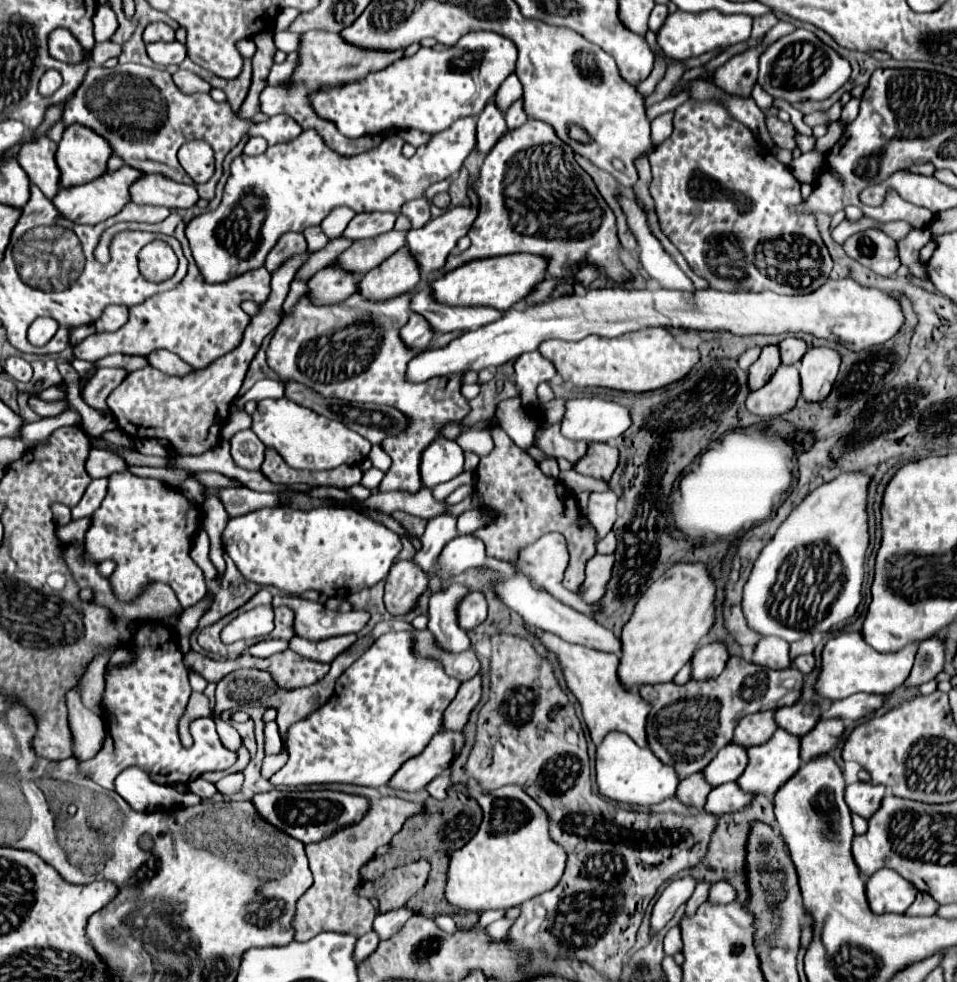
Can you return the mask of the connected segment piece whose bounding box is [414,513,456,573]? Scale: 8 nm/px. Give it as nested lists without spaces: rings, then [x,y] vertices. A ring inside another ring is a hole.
[[[444,513],[444,515],[430,519],[424,535],[420,537],[422,547],[414,555],[414,563],[418,563],[428,573],[436,557],[442,553],[444,545],[454,537],[456,537],[456,517]]]

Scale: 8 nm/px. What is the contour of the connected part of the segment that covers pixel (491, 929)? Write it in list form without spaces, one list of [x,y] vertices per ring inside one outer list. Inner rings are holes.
[[[502,917],[500,921],[496,921],[496,923],[492,923],[492,925],[486,927],[486,935],[490,939],[494,939],[494,941],[500,941],[502,935],[506,935],[506,931],[510,929],[510,925],[512,925],[512,921],[506,919],[506,917]]]

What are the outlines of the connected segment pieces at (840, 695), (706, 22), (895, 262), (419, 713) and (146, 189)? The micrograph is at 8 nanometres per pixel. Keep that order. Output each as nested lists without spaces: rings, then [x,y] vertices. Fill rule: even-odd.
[[[844,633],[834,639],[830,639],[824,649],[822,649],[822,669],[818,673],[818,679],[814,683],[816,695],[836,701],[850,697],[854,693],[890,693],[896,687],[904,685],[904,681],[910,675],[914,655],[916,655],[916,645],[908,645],[898,653],[878,653],[870,645],[866,645],[860,637],[860,633]]]
[[[676,11],[666,17],[664,25],[656,33],[656,41],[668,57],[686,59],[686,57],[698,57],[710,53],[718,47],[730,47],[748,41],[750,27],[752,27],[750,15],[722,15],[718,11],[704,11],[698,15],[690,15],[684,11]]]
[[[866,229],[852,235],[844,243],[844,251],[864,267],[884,277],[894,275],[902,265],[896,241],[880,229]]]
[[[386,633],[354,661],[336,681],[336,691],[320,711],[314,711],[302,723],[288,731],[288,763],[270,779],[274,785],[298,787],[312,783],[352,783],[380,787],[400,769],[400,765],[418,755],[428,741],[440,731],[442,711],[454,699],[460,681],[448,677],[438,661],[420,659],[412,651],[410,633]]]
[[[144,173],[130,185],[130,203],[168,209],[188,209],[198,201],[198,193],[190,185],[166,179],[160,173]]]

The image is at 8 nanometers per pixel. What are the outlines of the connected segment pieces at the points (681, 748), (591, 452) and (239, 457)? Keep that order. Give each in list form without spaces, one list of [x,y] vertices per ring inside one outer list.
[[[730,657],[722,675],[716,679],[688,681],[684,685],[644,685],[638,693],[652,705],[646,721],[648,747],[662,763],[672,765],[680,779],[686,779],[688,775],[702,771],[702,767],[706,767],[706,763],[710,763],[714,755],[730,743],[730,735],[738,719],[750,713],[794,705],[800,697],[800,689],[802,673],[798,669],[788,667],[786,671],[770,671],[744,661],[742,657]]]
[[[592,443],[584,457],[574,463],[574,471],[608,481],[618,465],[618,449],[610,443]]]
[[[240,431],[230,439],[230,455],[234,463],[248,471],[258,471],[264,461],[264,449],[262,441],[250,431]]]

